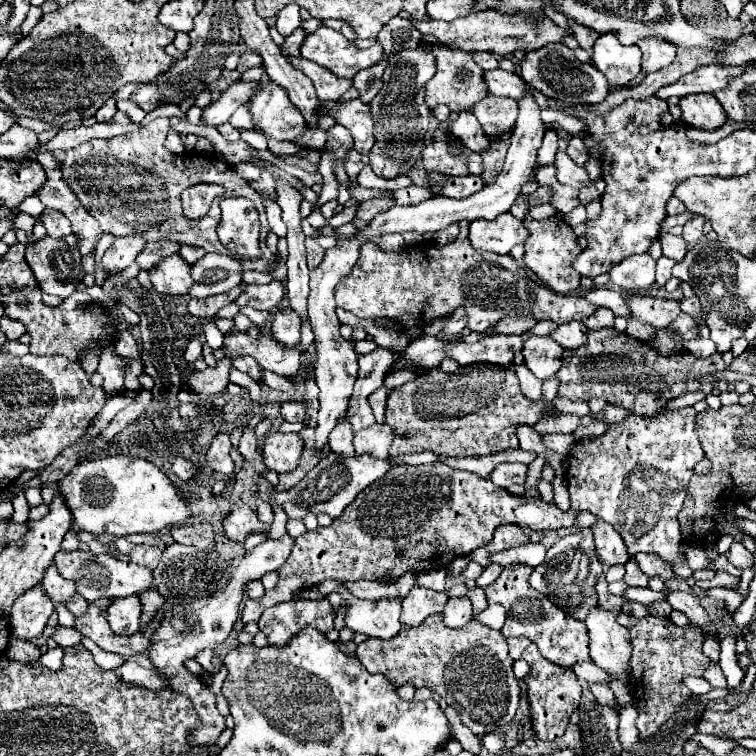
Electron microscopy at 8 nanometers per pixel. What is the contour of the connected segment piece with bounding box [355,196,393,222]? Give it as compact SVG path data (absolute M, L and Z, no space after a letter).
M387 196L387 198L375 198L375 200L367 200L363 204L359 204L357 208L357 220L373 220L377 214L381 212L387 212L389 208L393 206L393 200Z

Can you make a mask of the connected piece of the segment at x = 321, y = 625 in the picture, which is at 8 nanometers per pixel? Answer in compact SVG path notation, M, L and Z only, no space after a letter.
M327 598L323 600L291 600L271 606L259 618L259 628L267 636L269 646L285 646L305 626L313 626L327 634L333 630L335 608Z

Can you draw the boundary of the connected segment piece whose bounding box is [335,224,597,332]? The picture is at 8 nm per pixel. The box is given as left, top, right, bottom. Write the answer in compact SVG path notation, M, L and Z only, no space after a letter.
M459 224L459 228L457 240L443 248L437 248L433 242L429 248L429 244L423 242L421 246L403 248L403 252L383 252L373 242L363 244L351 274L343 276L335 288L337 306L353 312L357 318L391 318L403 328L421 326L421 322L425 326L465 306L469 328L475 332L487 330L501 318L517 316L517 312L533 312L537 320L565 324L571 320L585 320L597 310L581 296L561 296L535 282L527 268L517 266L511 256L477 252L467 238L469 224Z

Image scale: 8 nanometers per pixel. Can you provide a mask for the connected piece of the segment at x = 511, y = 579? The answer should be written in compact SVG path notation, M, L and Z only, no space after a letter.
M511 564L503 568L501 576L485 588L487 602L501 604L507 612L505 626L501 634L505 638L509 636L527 636L531 642L537 644L539 652L551 660L553 664L559 664L563 668L571 668L577 662L587 662L589 660L589 636L587 628L581 620L575 620L573 616L561 612L553 602L547 600L547 596L539 594L529 586L529 574L533 572L531 566L525 564Z

